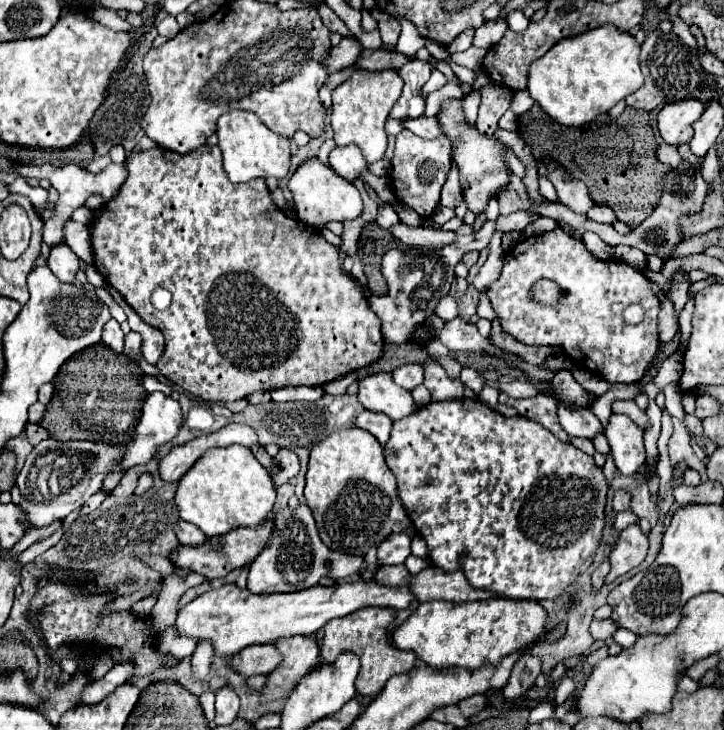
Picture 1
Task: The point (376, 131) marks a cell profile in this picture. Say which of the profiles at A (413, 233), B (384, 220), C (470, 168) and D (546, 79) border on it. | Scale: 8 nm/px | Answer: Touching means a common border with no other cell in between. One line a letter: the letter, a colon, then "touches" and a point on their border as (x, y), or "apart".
A: apart
B: apart
C: apart
D: apart

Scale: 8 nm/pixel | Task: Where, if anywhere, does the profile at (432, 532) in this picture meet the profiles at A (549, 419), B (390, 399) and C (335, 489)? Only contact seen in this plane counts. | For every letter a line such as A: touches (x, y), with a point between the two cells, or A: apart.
A: touches (543, 426)
B: touches (407, 415)
C: touches (396, 484)

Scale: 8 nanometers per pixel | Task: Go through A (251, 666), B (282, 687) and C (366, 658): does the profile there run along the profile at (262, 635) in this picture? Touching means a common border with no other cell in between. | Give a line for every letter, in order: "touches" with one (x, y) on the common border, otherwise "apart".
A: touches (251, 644)
B: touches (294, 636)
C: touches (357, 610)

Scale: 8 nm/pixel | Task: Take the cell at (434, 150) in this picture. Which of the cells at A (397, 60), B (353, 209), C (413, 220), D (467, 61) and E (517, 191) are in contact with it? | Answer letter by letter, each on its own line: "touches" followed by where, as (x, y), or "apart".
A: apart
B: apart
C: touches (413, 210)
D: apart
E: apart

